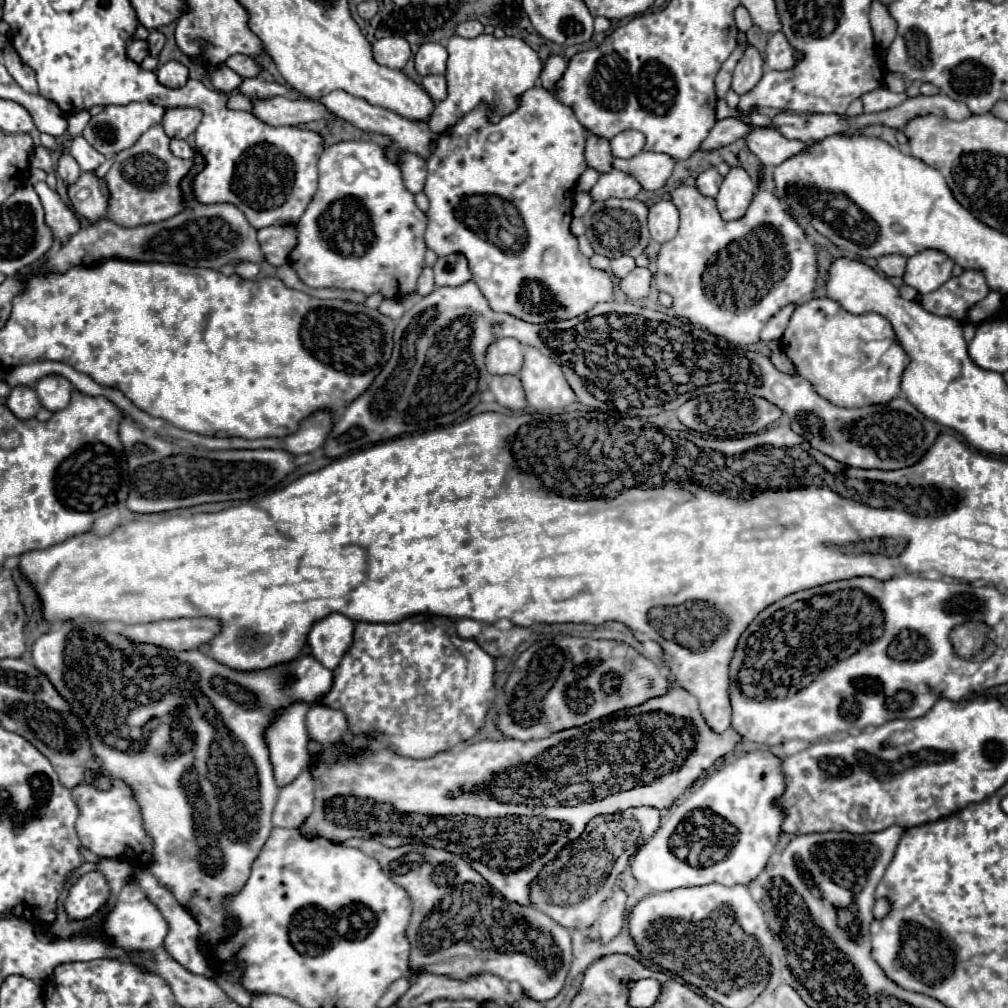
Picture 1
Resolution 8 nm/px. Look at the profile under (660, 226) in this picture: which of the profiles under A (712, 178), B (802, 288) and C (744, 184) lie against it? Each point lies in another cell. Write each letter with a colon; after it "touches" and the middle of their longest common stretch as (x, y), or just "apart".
A: apart
B: touches (679, 220)
C: apart

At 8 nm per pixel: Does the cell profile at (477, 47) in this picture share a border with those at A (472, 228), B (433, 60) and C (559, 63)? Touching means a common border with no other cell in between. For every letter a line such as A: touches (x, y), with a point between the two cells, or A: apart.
A: touches (488, 113)
B: touches (447, 58)
C: touches (541, 72)

